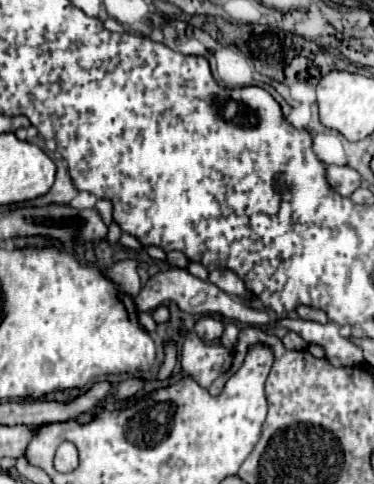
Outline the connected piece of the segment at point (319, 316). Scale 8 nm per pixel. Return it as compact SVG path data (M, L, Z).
M299 306L297 316L305 318L305 320L311 320L311 322L321 322L321 324L329 322L329 318L323 310L317 310L317 308L311 308L311 306Z

